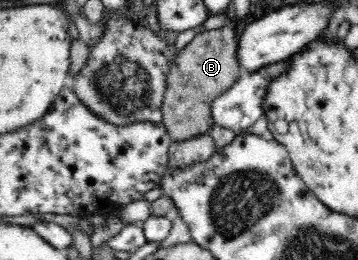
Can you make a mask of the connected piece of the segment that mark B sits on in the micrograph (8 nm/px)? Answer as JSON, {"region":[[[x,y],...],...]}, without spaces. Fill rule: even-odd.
{"region":[[[223,26],[217,30],[197,33],[190,43],[177,52],[170,63],[166,78],[166,92],[162,102],[162,124],[173,141],[205,134],[214,127],[211,102],[217,96],[224,94],[243,73],[235,59],[237,47],[234,28]],[[185,104],[191,104],[186,114]]]}

